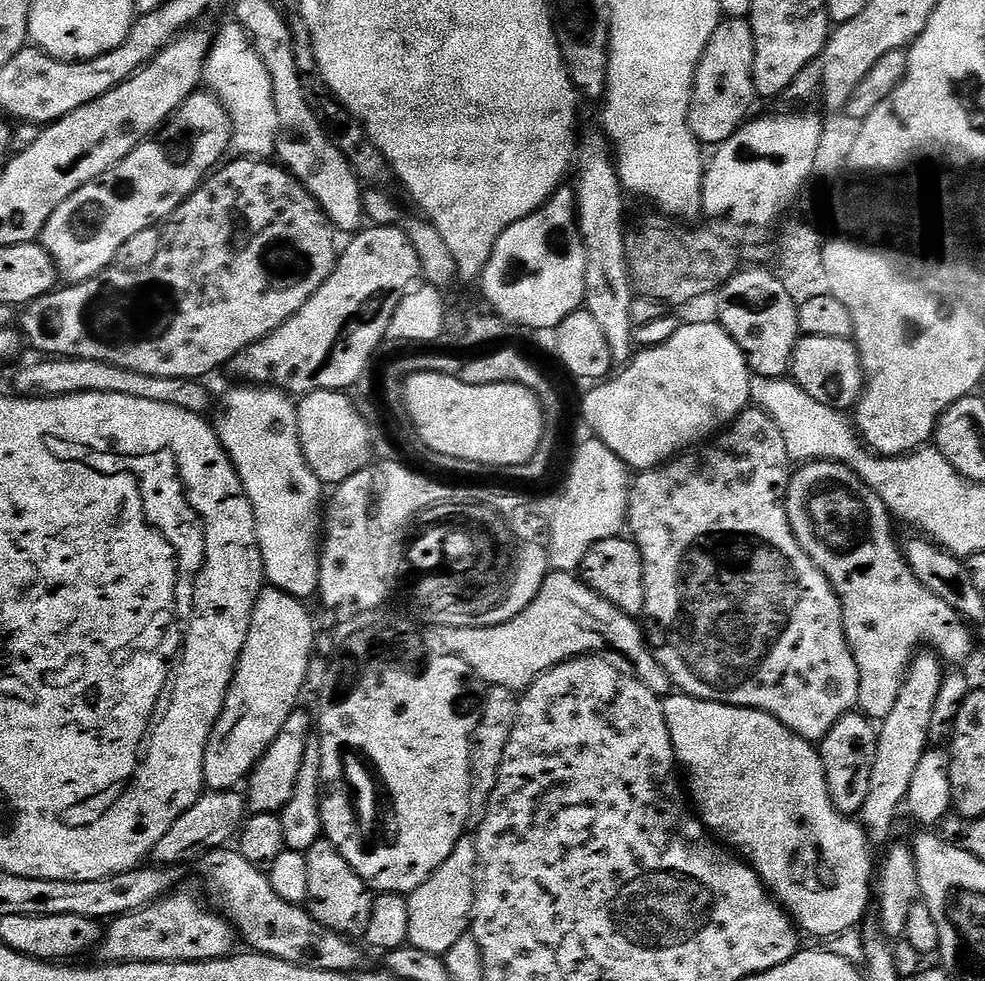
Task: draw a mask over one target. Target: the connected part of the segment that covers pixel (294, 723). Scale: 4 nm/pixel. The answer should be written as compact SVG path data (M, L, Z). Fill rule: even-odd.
M297 710L286 718L282 730L278 730L274 742L262 754L262 758L252 768L252 773L246 781L246 808L252 814L266 814L267 812L281 813L285 806L294 798L294 786L298 786L298 773L302 771L302 758L306 758L306 746L310 742L310 735L314 732L314 720L303 710Z

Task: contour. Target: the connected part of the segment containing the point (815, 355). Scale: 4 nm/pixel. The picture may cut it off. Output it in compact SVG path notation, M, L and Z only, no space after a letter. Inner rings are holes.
M801 335L793 350L790 376L806 394L810 394L810 398L818 398L818 402L831 408L855 409L860 393L864 391L864 367L860 352L851 339Z

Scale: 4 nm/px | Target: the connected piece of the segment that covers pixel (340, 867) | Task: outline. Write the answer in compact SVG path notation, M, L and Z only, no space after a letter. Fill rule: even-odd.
M321 838L304 853L308 882L308 913L322 926L334 930L340 936L363 938L366 926L370 926L370 910L374 899L373 889L338 854L338 850L326 838ZM357 936L357 937L356 937Z

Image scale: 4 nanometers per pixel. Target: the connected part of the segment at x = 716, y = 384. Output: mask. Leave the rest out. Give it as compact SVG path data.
M684 322L665 344L637 351L615 375L589 387L592 389L585 394L584 401L580 404L580 412L584 415L585 422L592 427L591 435L610 446L610 450L618 454L622 463L632 470L647 470L660 467L685 450L727 429L728 425L749 407L752 399L751 385L752 376L744 352L719 322Z

